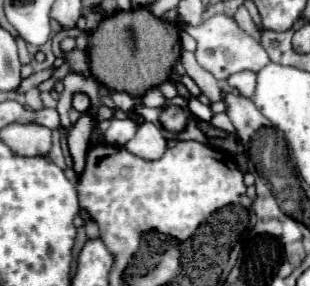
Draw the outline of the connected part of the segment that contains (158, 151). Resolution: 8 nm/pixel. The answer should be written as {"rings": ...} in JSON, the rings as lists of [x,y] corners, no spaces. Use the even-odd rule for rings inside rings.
{"rings":[[[142,122],[136,136],[126,144],[126,148],[146,160],[158,160],[166,152],[166,138],[162,128],[152,122]]]}

